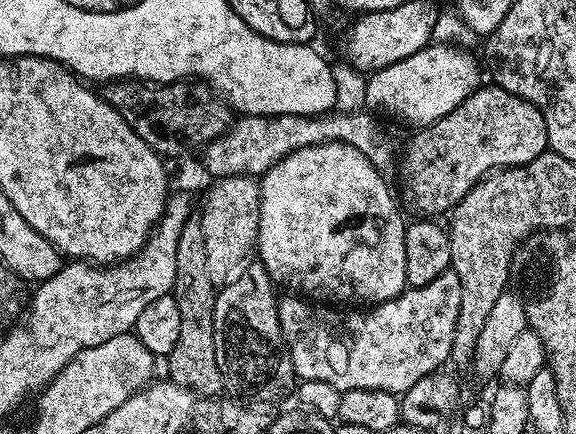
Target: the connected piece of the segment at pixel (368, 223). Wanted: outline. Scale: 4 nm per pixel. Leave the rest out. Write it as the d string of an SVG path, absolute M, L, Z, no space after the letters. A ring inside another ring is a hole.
M340 140L305 146L301 150L291 152L281 162L277 162L267 172L263 173L259 180L259 193L261 194L261 214L259 215L259 242L257 245L257 260L262 264L264 270L271 275L276 285L283 286L287 283L288 289L302 294L315 302L339 302L335 300L352 300L352 305L367 306L381 305L394 296L401 295L408 287L407 275L405 274L405 219L399 213L391 192L387 189L384 173L377 171L373 162L361 154L353 146L349 146Z

